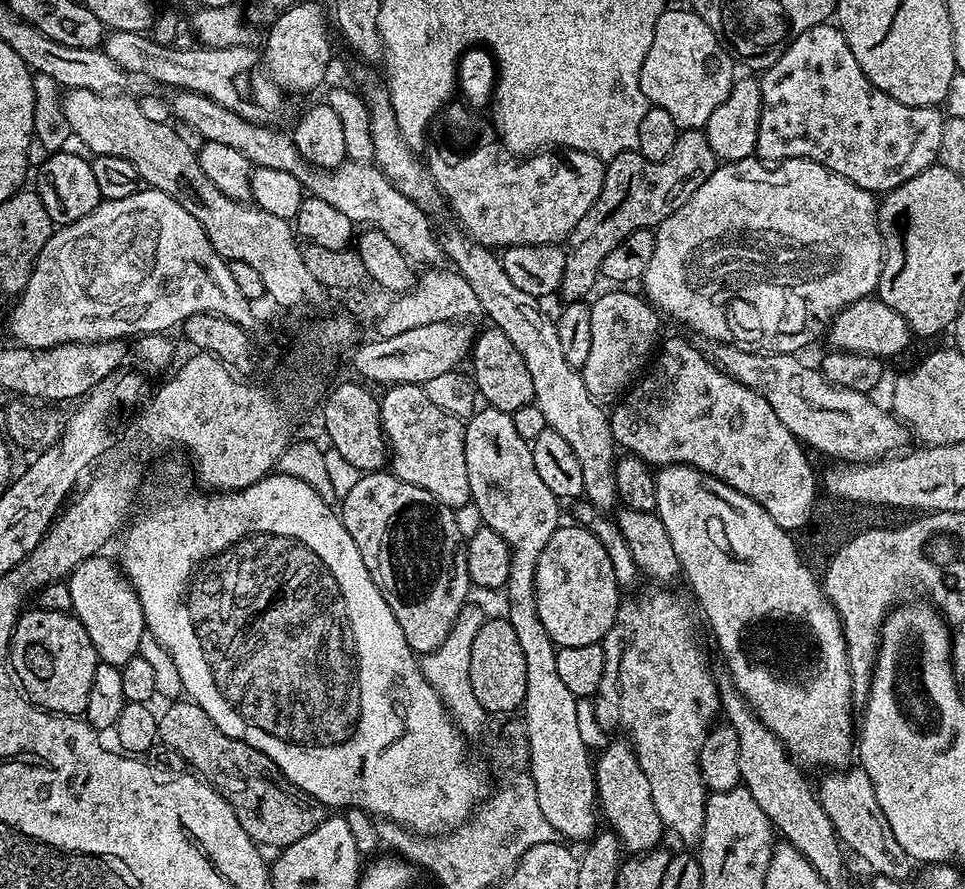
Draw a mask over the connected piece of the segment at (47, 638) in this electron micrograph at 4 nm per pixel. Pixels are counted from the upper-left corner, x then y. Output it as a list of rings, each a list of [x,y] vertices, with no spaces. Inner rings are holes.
[[[39,606],[33,609],[21,615],[12,635],[10,655],[16,678],[37,708],[61,716],[83,717],[98,663],[90,634],[86,634],[82,622],[67,611],[53,612]]]

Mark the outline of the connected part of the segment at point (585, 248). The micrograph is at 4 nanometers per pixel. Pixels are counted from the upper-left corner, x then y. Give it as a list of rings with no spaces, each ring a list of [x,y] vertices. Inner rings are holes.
[[[700,130],[681,131],[674,142],[674,150],[664,160],[647,160],[645,156],[640,155],[639,151],[633,150],[618,154],[613,160],[607,161],[602,190],[598,194],[594,206],[590,206],[590,210],[586,210],[582,222],[578,222],[578,226],[574,226],[574,230],[568,235],[566,270],[560,282],[559,299],[562,298],[561,301],[564,302],[583,301],[584,295],[595,286],[596,280],[601,279],[602,258],[606,258],[606,254],[610,254],[610,250],[614,250],[614,246],[618,246],[618,242],[630,238],[630,234],[634,234],[634,230],[639,228],[656,229],[667,216],[674,214],[674,210],[681,208],[691,198],[694,190],[698,190],[698,186],[702,186],[702,182],[706,182],[706,178],[710,178],[710,174],[714,174],[717,166],[718,161],[714,150],[710,150],[710,142],[706,142],[704,133]]]

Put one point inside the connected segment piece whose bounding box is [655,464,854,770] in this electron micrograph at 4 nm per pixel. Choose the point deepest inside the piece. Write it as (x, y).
(782, 641)

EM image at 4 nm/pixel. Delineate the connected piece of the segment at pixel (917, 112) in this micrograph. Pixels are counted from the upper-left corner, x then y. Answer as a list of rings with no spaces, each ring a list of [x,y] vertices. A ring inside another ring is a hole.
[[[835,23],[810,26],[788,43],[788,49],[759,77],[762,114],[758,122],[756,156],[765,162],[813,160],[862,190],[883,194],[902,186],[914,174],[937,163],[942,146],[945,113],[939,107],[906,106],[878,90],[858,66],[846,38]]]

